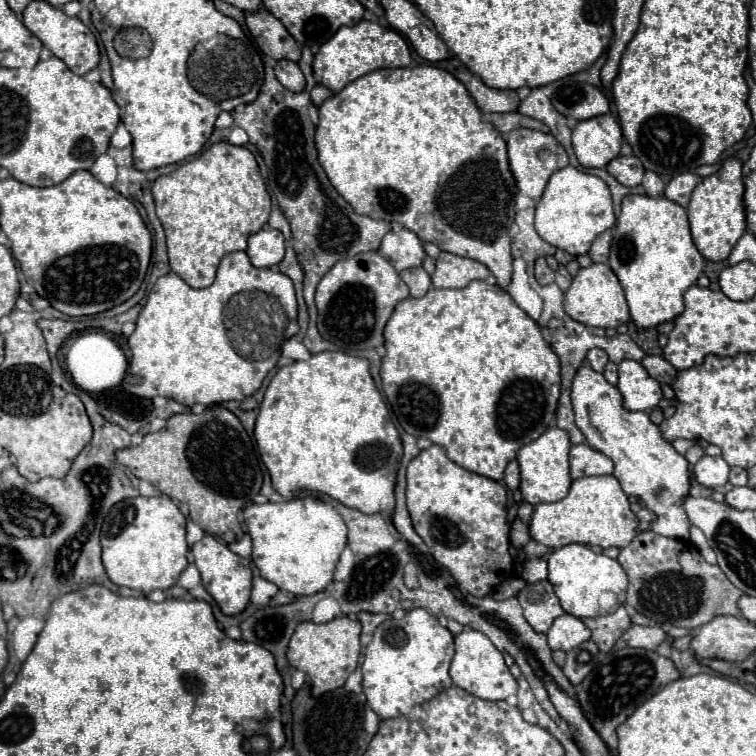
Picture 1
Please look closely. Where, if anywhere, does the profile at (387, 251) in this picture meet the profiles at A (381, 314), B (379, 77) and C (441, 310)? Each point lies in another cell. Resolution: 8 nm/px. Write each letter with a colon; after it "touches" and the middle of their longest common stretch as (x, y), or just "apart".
A: touches (388, 260)
B: touches (416, 234)
C: apart

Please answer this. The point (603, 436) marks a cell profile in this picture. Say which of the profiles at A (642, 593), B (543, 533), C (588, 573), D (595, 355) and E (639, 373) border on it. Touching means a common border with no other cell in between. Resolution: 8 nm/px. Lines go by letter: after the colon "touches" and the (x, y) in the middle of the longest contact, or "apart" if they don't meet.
A: touches (667, 536)
B: touches (621, 486)
C: apart
D: touches (593, 368)
E: touches (623, 402)

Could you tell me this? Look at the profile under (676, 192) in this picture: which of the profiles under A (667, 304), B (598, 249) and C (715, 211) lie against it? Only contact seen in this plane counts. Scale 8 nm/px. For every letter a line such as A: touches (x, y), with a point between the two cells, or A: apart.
A: touches (674, 201)
B: apart
C: touches (692, 191)

